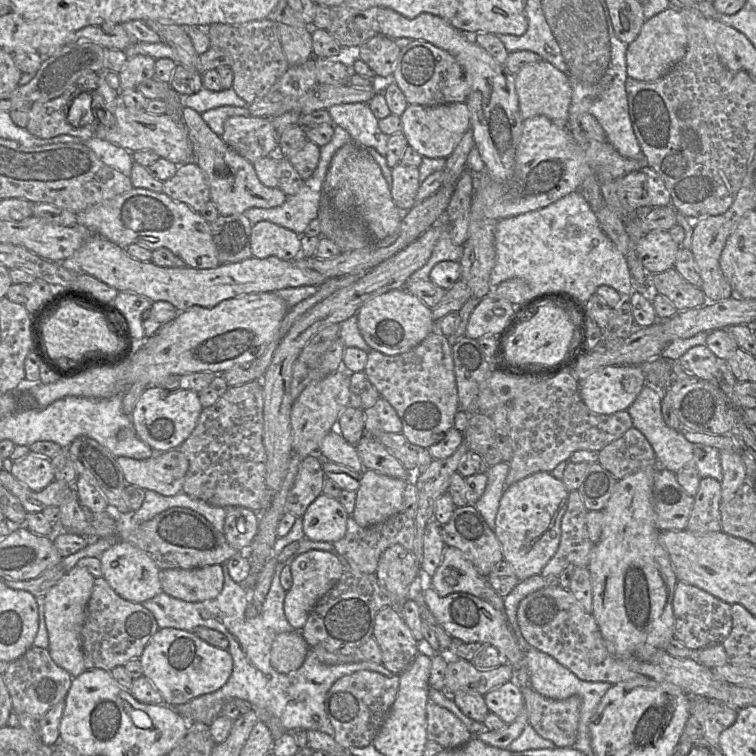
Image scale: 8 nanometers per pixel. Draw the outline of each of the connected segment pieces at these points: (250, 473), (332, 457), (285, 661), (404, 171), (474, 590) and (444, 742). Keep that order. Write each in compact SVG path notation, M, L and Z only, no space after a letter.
M260 381L228 387L210 407L203 408L190 436L177 448L189 461L183 491L223 508L266 509L272 496L266 485L267 454L263 443L263 388Z
M337 429L330 431L323 438L317 455L327 461L349 467L358 473L366 469L358 456L356 447L347 442Z
M300 631L281 633L272 643L270 664L279 673L289 673L302 666L309 650Z
M397 165L391 169L391 195L395 205L401 210L409 210L416 204L420 186L419 168Z
M446 545L431 584L440 596L463 592L485 600L486 577L461 551Z
M430 700L426 706L426 718L427 739L445 749L462 746L474 737L456 715Z

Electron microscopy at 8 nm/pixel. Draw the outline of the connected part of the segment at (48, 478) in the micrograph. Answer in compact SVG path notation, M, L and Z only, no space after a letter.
M32 452L7 463L9 472L34 491L40 491L55 480L51 461Z

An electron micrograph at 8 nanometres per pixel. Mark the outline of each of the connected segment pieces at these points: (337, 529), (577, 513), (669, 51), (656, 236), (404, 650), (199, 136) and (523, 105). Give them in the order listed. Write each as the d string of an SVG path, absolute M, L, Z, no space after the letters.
M322 493L301 517L305 537L335 543L345 536L349 516L337 498Z
M577 490L568 492L567 509L561 520L561 538L554 556L541 571L541 576L559 576L569 565L588 567L594 543L589 538L586 509Z
M668 7L646 20L638 37L628 44L627 75L640 81L656 81L685 56L688 46L687 28L680 10Z
M651 231L636 242L637 254L651 274L673 268L679 249L668 231Z
M386 606L376 614L373 638L381 649L381 664L394 675L405 671L419 653L418 641L396 607Z
M189 107L181 112L180 122L185 127L193 147L193 161L204 172L212 201L219 214L230 216L243 214L250 208L272 208L283 204L287 195L278 187L265 186L258 178L253 164L231 149L221 136L211 130L201 114Z
M540 60L524 66L514 75L514 86L523 120L541 115L559 125L567 125L572 102L571 85L568 77L551 63Z

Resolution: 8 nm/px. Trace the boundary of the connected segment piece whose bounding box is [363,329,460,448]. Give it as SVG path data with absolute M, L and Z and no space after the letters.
M435 329L418 346L406 353L388 356L376 350L368 352L363 372L381 398L387 400L395 409L402 423L401 433L409 442L420 447L428 448L441 441L446 432L453 428L454 416L460 409L451 345L452 339L448 339Z

